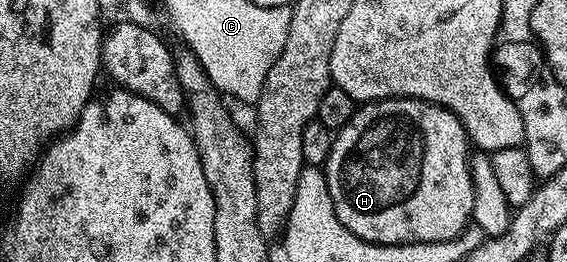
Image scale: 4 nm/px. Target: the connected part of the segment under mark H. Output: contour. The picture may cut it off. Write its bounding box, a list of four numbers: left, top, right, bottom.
[322,98,474,246]

